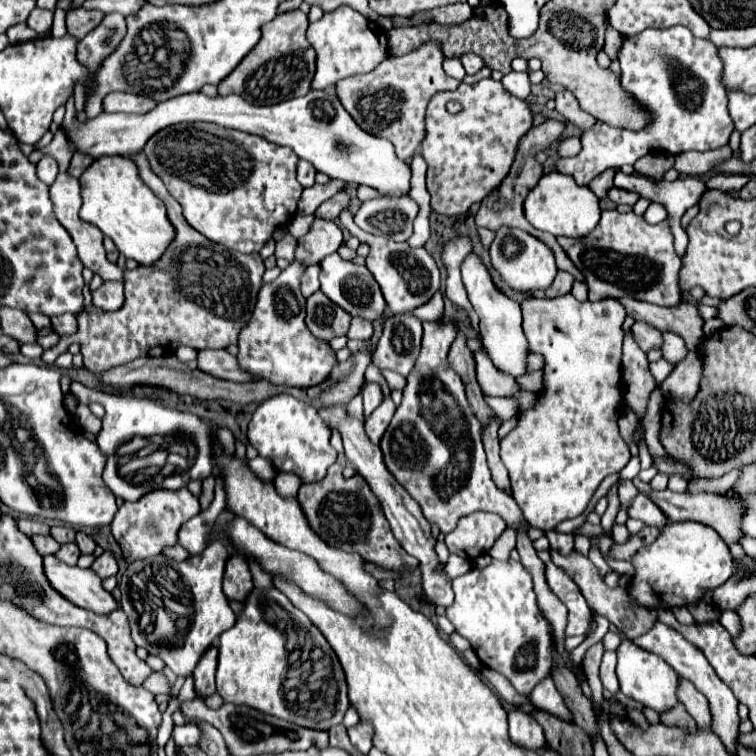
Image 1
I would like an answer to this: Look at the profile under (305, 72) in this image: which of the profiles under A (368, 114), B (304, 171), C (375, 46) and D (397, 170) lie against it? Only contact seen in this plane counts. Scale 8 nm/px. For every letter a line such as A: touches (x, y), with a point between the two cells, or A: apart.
A: apart
B: apart
C: touches (315, 54)
D: touches (264, 104)

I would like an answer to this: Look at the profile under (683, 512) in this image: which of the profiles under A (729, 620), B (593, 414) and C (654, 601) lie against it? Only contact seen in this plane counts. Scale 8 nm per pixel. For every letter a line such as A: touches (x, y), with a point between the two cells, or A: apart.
A: apart
B: apart
C: touches (706, 525)

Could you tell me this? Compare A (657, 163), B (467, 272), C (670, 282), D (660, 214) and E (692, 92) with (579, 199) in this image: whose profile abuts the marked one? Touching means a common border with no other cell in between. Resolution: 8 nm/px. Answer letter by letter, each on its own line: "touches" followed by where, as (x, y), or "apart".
A: apart
B: apart
C: touches (587, 233)
D: apart
E: touches (572, 177)

